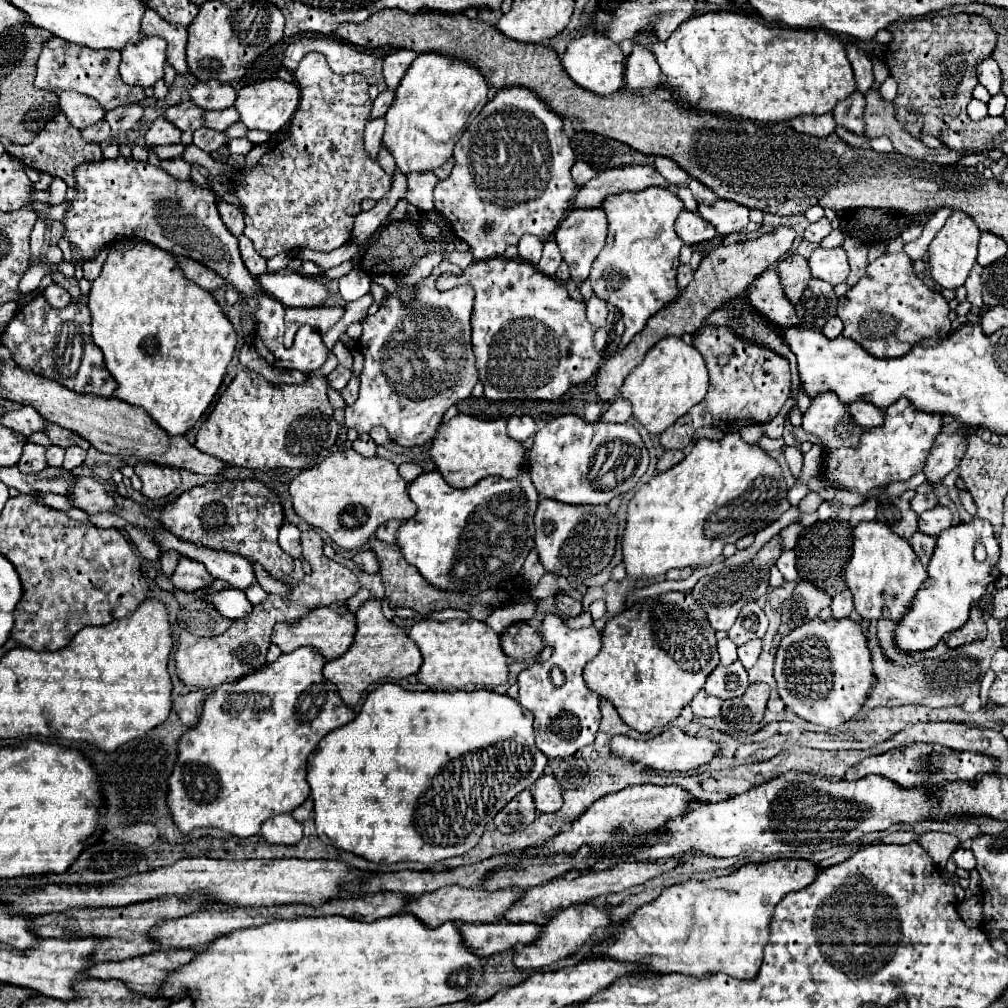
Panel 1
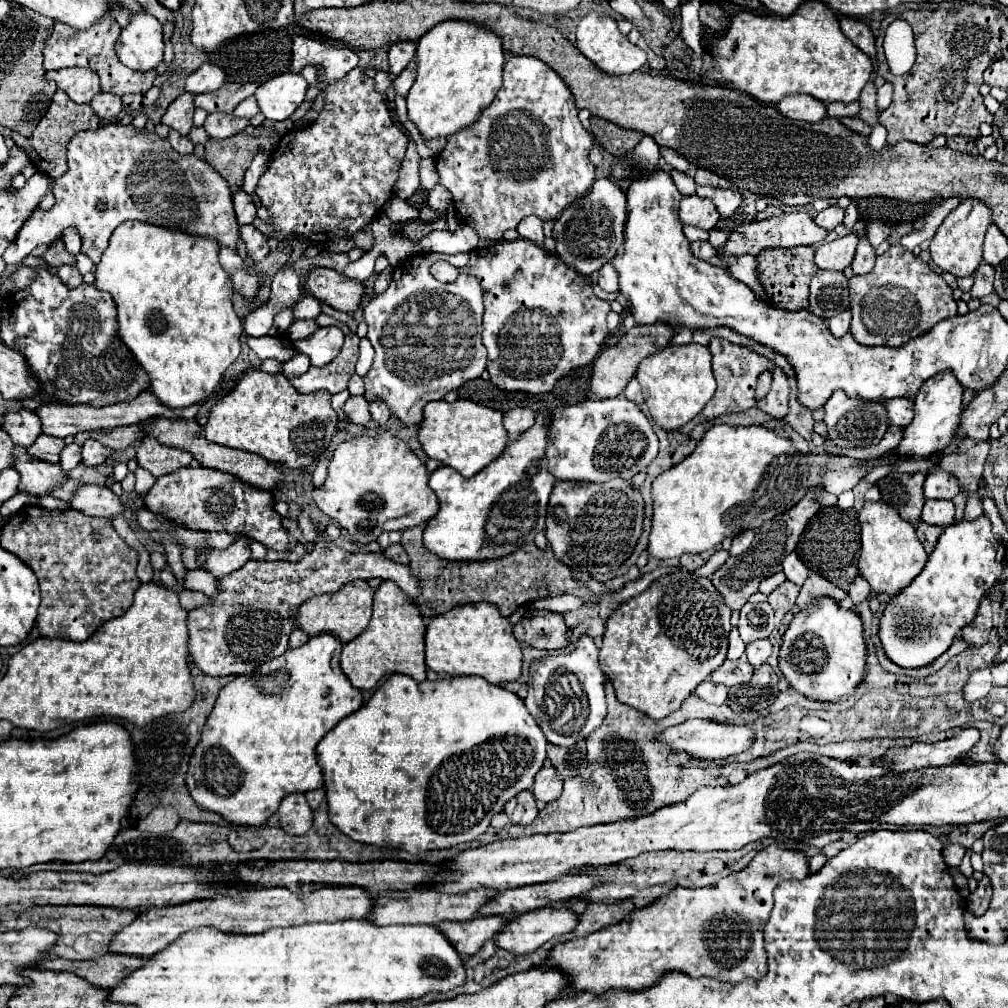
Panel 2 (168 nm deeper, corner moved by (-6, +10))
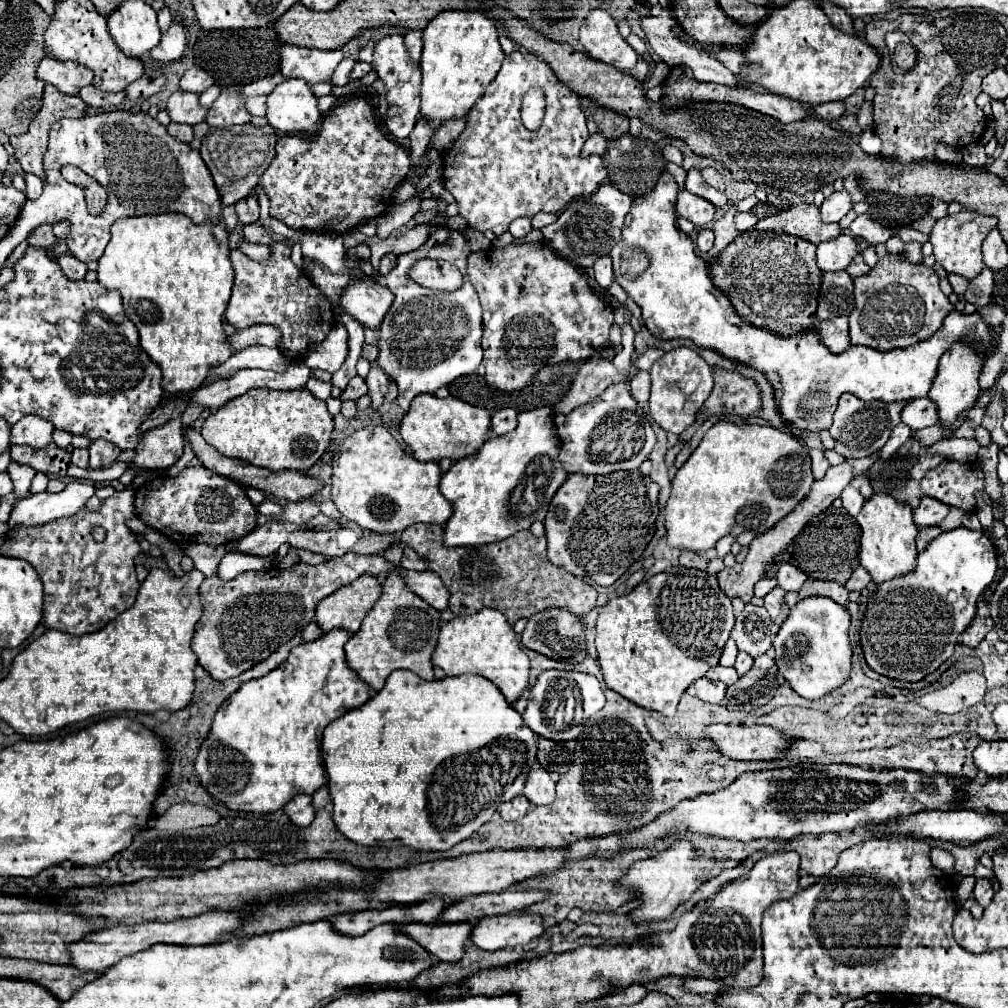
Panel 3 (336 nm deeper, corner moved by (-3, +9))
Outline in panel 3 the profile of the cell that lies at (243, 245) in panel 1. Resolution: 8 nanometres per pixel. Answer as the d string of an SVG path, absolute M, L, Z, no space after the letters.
M250 223L242 227L242 235L248 243L258 243L258 245L270 245L270 233L260 225L260 223Z

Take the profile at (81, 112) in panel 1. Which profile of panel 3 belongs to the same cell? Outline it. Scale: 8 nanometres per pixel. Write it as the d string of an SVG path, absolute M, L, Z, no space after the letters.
M44 57L38 65L38 79L54 85L58 91L66 95L78 95L82 87L92 85L94 73L88 67L76 65L72 61L60 63L60 61L50 61L50 57Z

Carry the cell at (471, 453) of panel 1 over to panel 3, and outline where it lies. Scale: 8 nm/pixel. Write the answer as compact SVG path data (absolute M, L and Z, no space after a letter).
M418 395L402 419L400 435L418 461L450 459L456 463L474 455L484 445L490 435L490 425L492 417L482 407L474 407L456 397L438 399L436 395Z

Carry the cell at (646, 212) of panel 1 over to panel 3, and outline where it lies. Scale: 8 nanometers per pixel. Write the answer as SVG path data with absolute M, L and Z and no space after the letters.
M664 171L648 195L640 195L632 201L628 221L622 229L622 241L610 253L614 261L614 281L640 307L642 319L654 337L686 337L698 347L714 349L764 371L774 385L778 409L792 427L806 431L828 429L842 393L852 393L862 401L878 399L886 403L926 397L936 377L940 357L958 341L984 347L984 359L992 355L994 331L984 323L980 313L966 315L952 311L940 331L930 339L892 351L848 347L844 353L832 353L812 329L798 331L790 337L756 329L756 325L736 313L730 297L714 285L712 273L706 261L696 255L692 239L676 227L676 193L678 185L674 177Z

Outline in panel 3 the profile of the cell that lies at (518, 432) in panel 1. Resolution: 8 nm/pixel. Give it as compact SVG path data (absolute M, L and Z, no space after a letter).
M500 409L492 415L492 431L496 435L506 435L518 425L518 411L516 409Z

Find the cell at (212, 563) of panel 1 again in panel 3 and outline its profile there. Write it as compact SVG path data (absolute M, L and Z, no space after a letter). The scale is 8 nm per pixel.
M84 481L66 483L60 493L36 493L14 503L8 525L40 525L58 517L72 517L86 509L86 501L95 494L95 487Z

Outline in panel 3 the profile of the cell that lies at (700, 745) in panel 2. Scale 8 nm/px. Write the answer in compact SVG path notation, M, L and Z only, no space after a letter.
M708 725L706 739L730 759L778 759L788 747L780 731L766 725Z

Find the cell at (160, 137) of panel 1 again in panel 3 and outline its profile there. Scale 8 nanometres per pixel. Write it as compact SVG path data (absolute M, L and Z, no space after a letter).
M188 91L172 93L166 105L166 111L170 115L170 121L186 123L186 125L202 123L206 117L206 109L198 105L198 95Z

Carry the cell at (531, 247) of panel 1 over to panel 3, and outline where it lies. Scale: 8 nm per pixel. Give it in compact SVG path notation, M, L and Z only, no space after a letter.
M520 217L510 223L510 233L514 239L522 239L532 231L532 219L530 217Z

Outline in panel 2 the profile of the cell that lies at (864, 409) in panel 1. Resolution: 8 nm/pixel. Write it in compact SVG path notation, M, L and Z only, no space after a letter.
M899 398L899 400L885 400L883 406L889 412L889 418L893 422L893 426L905 428L911 420L913 420L913 400L907 398Z

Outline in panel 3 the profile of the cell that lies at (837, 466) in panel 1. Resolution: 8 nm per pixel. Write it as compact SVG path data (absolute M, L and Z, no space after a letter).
M952 345L952 349L948 349L948 353L944 353L944 357L940 359L938 375L932 383L932 389L928 391L928 399L936 405L938 423L944 429L952 429L952 425L976 405L978 391L980 391L978 375L980 375L982 363L984 361L980 361L980 353L976 353L972 345Z

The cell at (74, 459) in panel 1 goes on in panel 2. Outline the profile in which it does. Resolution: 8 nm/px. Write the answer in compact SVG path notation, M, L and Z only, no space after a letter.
M87 440L83 444L83 464L87 466L99 466L103 462L107 462L107 458L111 458L113 450L99 444L97 440Z

